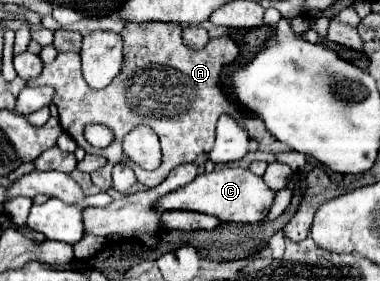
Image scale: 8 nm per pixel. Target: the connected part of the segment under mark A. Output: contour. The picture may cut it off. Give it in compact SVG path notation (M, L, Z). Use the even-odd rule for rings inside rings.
M135 23L125 25L121 37L123 37L123 69L119 75L113 77L113 81L101 89L91 89L81 73L81 59L77 53L59 53L57 59L43 67L43 73L27 81L27 87L41 87L49 85L55 89L53 103L59 109L59 119L63 129L77 141L79 147L83 147L87 153L101 155L107 159L105 167L91 173L93 185L97 185L101 191L111 189L111 169L117 161L129 163L119 143L123 141L125 133L129 129L135 129L135 125L149 125L161 141L163 149L163 161L155 171L145 171L137 165L131 165L131 169L137 175L137 181L145 187L157 187L171 169L175 169L181 163L191 163L199 153L209 153L213 149L215 141L215 123L219 115L227 113L235 117L247 131L251 139L257 139L261 145L269 145L275 141L275 137L265 129L265 123L255 113L245 113L235 101L231 101L221 87L221 71L225 65L237 61L239 47L235 41L227 35L211 39L209 45L203 51L191 51L183 45L181 39L183 27L181 25L161 25L161 23L149 23L147 27L137 27ZM87 123L103 123L109 129L115 131L113 145L105 149L91 147L83 137L83 127Z

